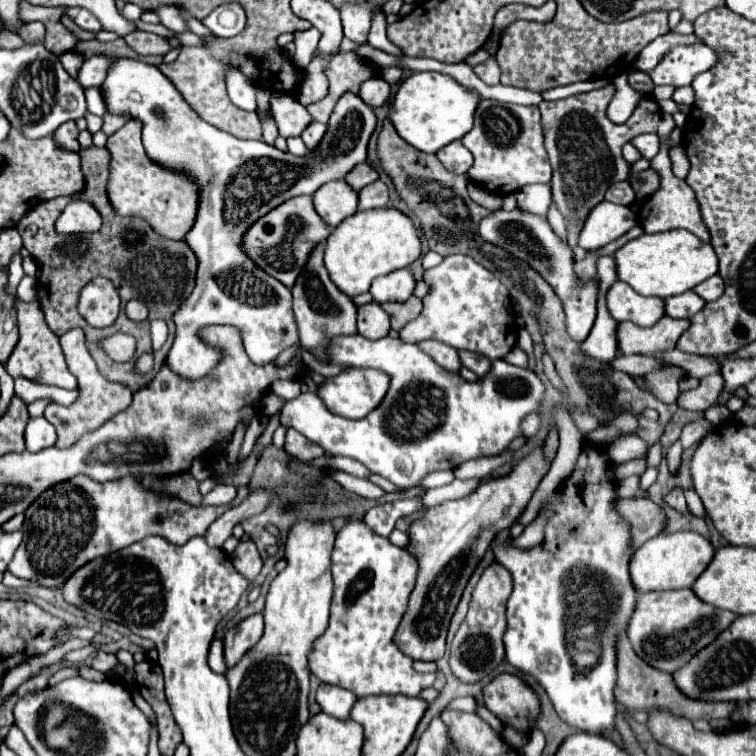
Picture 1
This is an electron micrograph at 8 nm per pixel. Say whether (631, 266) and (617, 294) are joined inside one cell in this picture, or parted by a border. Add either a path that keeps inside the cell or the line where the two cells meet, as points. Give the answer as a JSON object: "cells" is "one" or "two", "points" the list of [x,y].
{"cells":"two","points":[[618,279],[629,284],[641,296],[664,299]]}

